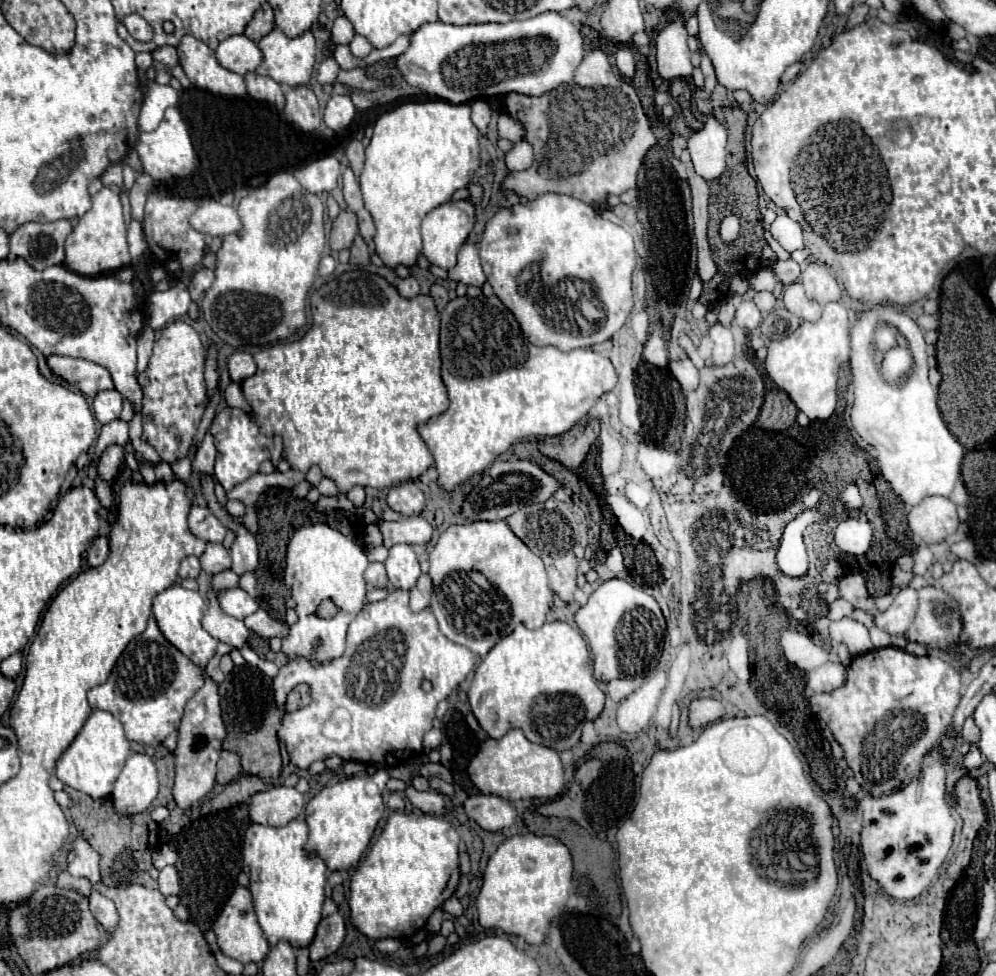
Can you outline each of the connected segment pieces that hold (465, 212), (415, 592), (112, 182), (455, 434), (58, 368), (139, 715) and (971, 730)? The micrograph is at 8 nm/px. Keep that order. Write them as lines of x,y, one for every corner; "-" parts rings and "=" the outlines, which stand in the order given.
450,201
450,203
444,203
444,205
432,209
422,221
422,243
424,243
422,253
424,253
424,257
442,269
452,269
456,265
458,249
466,241
468,233
472,231
474,221
476,221
476,213
474,213
474,205
470,201
=
422,573
416,581
416,585
410,589
410,609
412,611
422,611
430,605
430,597
432,597
432,579
=
120,163
110,165
110,167
102,173
100,179
102,179
102,183
104,183
106,187
118,187
120,191
128,193
128,189
124,187
124,181
122,181
122,167
120,167
=
456,297
442,311
440,331
442,351
442,379
448,389
450,407
446,413
430,419
418,427
422,439
434,455
438,469
438,483
442,489
454,489
474,473
488,469
494,459
508,451
524,437
556,437
570,431
580,419
584,419
594,403
610,391
618,373
612,361
592,349
576,349
570,353
558,347
536,347
520,331
514,315
504,307
498,297
=
50,355
48,367
52,369
54,375
64,377
70,385
76,385
88,397
96,397
100,391
114,387
112,377
104,367
90,363
90,361
84,361
84,359
=
150,617
146,631
132,639
118,657
108,681
88,691
88,703
92,709
112,713
124,725
128,741
158,747
178,729
186,701
200,687
202,669
166,641
154,617
=
968,717
968,719
966,719
966,723
964,723
962,739
964,739
964,741
968,741
968,743
978,743
978,739
980,739
980,729
976,727
976,723
974,723
974,719
972,719
972,717

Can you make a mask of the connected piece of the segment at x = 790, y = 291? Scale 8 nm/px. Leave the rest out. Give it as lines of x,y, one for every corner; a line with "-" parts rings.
792,283
784,289
784,295
782,295
782,301
784,301
784,307
794,313
796,317
800,317
802,321
818,321
820,319
820,313
822,313
822,307
808,299
804,295
804,287
800,283

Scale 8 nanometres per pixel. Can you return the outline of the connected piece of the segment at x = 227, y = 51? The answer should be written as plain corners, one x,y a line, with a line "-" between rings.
232,35
216,47
216,59
222,67
244,75
248,71
254,71
264,57
252,39
248,39
246,35

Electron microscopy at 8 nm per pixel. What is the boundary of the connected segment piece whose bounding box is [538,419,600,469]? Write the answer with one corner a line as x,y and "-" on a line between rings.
590,419
588,425
584,427
582,435
576,437
576,441
572,445
550,445
550,443
540,443
538,449
540,453
544,453
546,457
562,463
568,469
576,469
582,465
582,461
586,459
590,445
598,439
600,433
600,423
596,419

